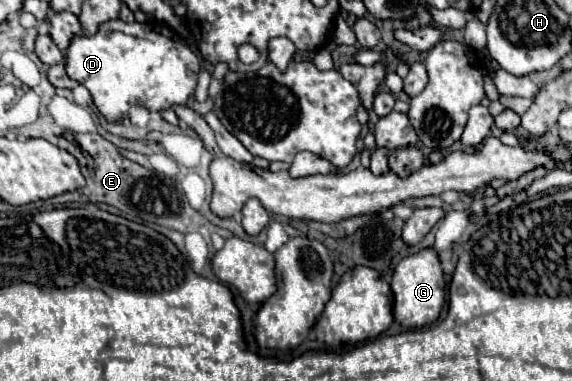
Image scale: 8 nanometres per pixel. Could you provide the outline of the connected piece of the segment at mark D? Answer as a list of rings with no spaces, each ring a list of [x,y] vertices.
[[[113,19],[101,23],[95,35],[75,35],[65,51],[65,69],[67,75],[81,85],[85,85],[97,109],[107,121],[119,121],[127,117],[127,109],[133,105],[143,105],[151,111],[169,109],[177,103],[187,103],[197,85],[199,75],[199,57],[191,51],[191,47],[181,41],[177,31],[161,23],[123,23],[121,19]]]

